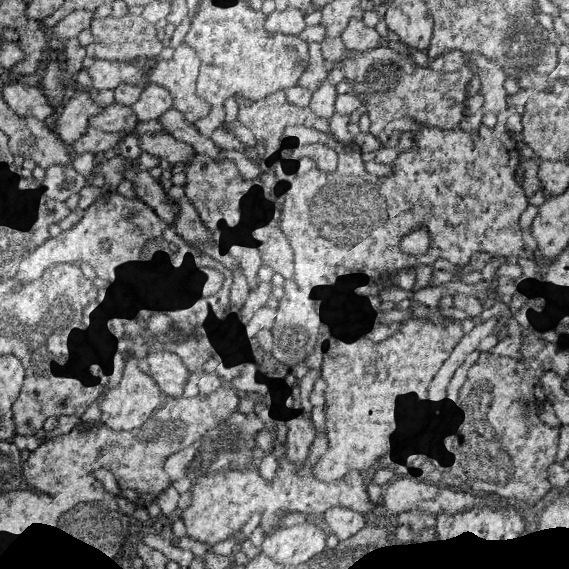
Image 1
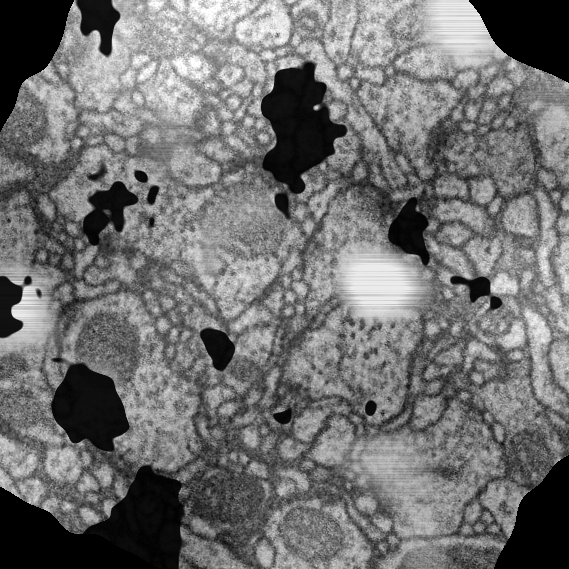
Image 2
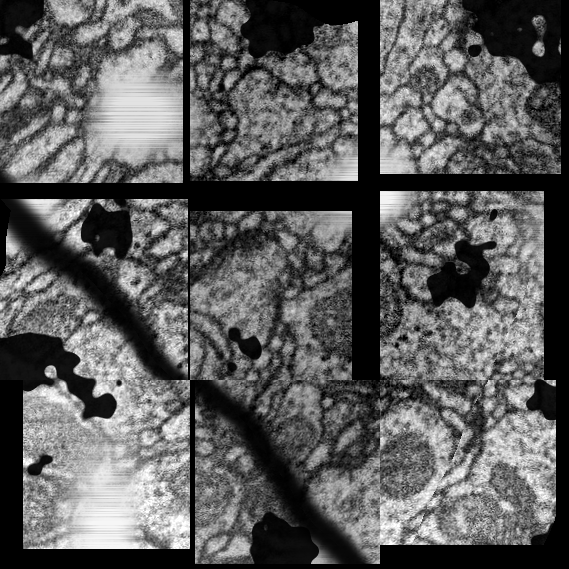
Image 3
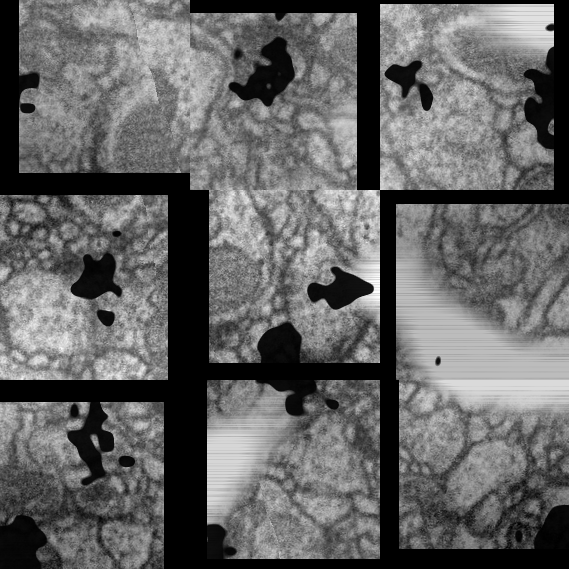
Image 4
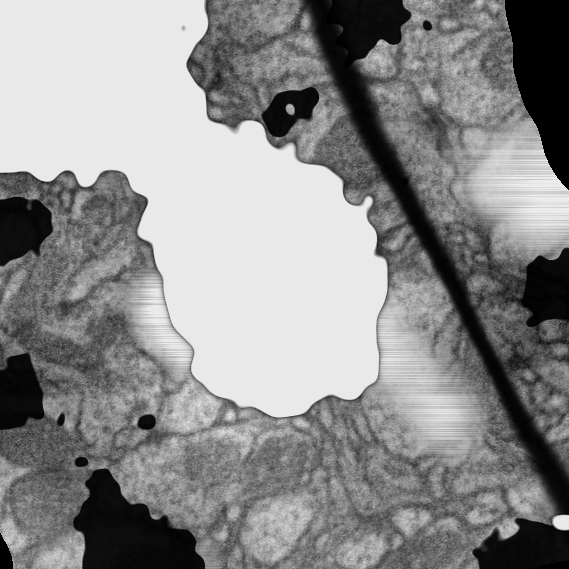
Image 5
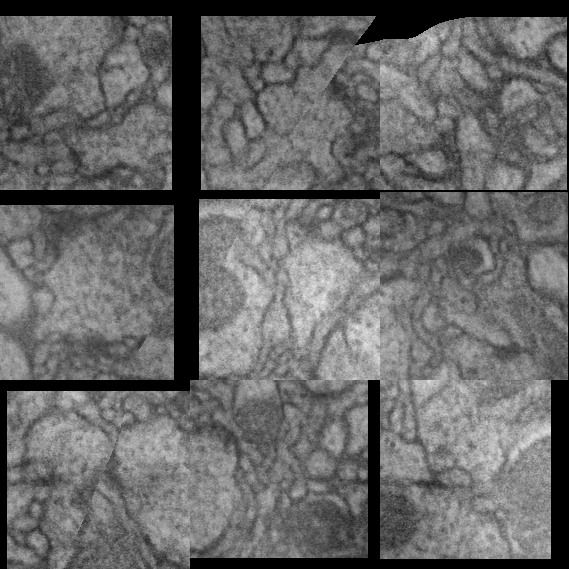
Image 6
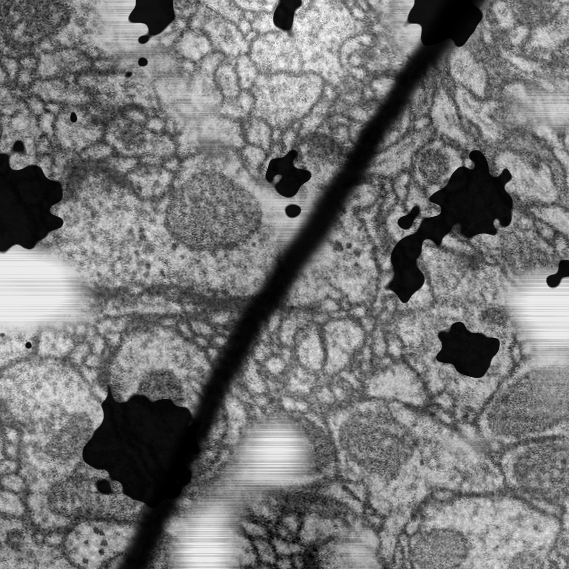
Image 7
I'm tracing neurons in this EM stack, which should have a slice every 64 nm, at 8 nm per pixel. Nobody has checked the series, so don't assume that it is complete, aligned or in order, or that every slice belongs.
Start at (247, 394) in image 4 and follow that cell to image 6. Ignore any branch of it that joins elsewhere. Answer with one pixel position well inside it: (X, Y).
(249, 224)

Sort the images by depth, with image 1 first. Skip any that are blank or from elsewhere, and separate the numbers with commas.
1, 5, 6, 7, 3, 2, 4

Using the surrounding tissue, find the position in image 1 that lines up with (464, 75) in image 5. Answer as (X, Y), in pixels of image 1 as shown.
(551, 110)

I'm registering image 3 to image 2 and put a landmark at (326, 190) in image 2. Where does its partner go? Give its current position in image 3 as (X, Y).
(298, 254)

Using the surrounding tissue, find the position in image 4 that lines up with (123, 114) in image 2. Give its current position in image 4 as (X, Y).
(30, 407)

